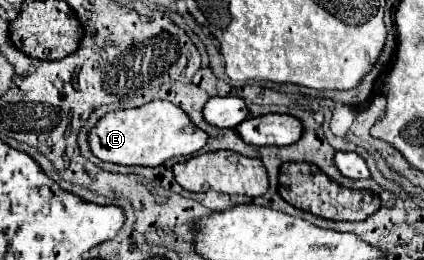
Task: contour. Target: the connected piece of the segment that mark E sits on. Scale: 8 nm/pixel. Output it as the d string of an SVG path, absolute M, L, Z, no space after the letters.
M150 101L136 109L112 111L104 115L88 133L90 149L98 159L144 167L158 167L172 157L198 153L208 143L208 139L210 135L192 125L190 117L170 101Z

